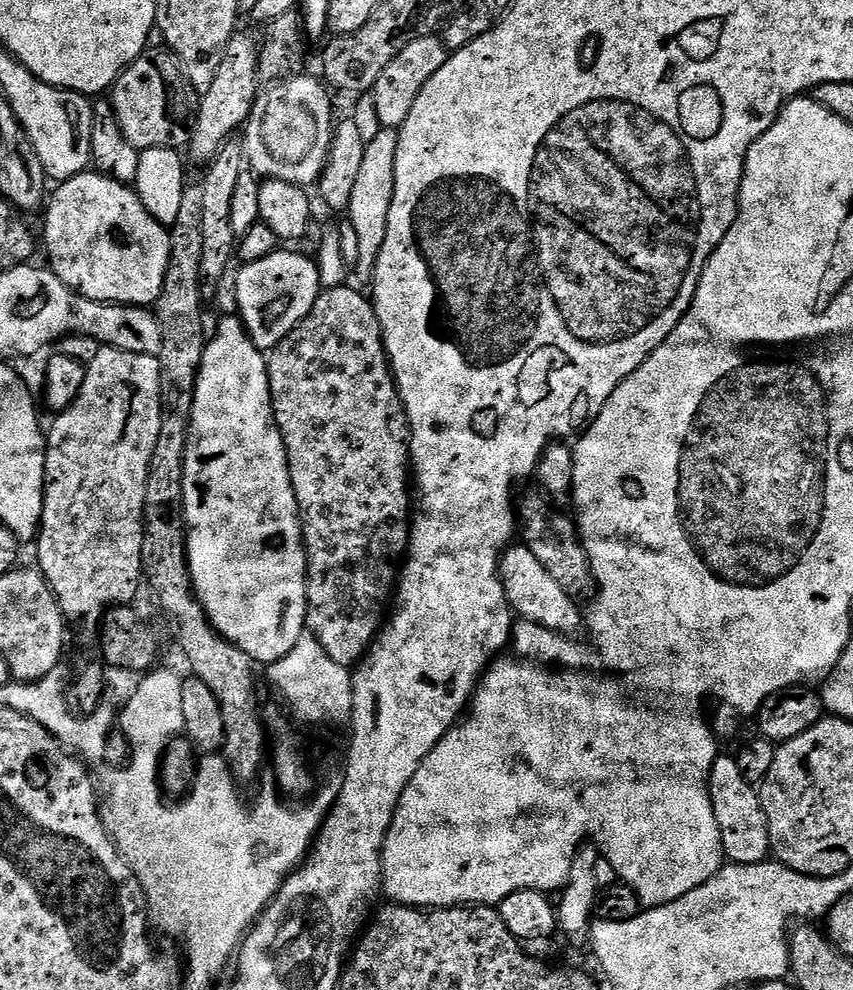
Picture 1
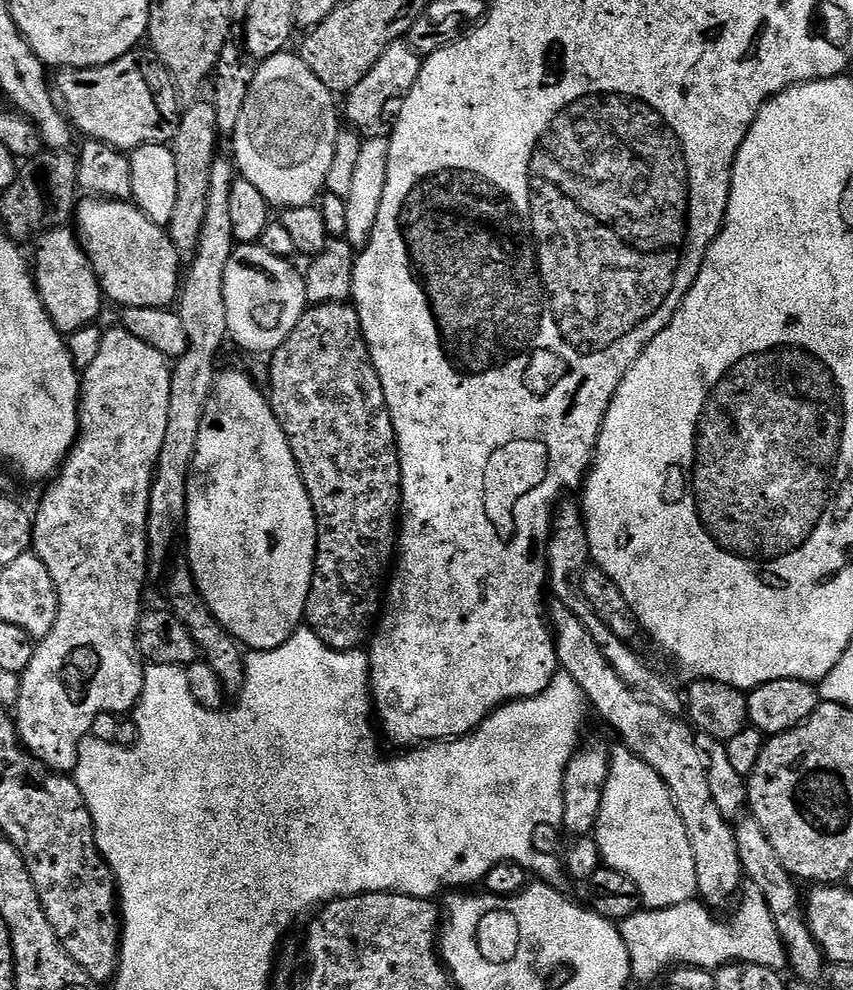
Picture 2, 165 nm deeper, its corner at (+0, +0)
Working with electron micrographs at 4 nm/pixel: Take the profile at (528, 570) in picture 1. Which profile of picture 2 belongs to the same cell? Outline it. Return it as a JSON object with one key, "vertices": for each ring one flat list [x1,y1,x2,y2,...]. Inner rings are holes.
{"vertices":[[557,603,554,608,550,612,550,627,556,641,557,665,568,672,570,678,574,678,574,682,584,691,584,698,591,711,596,711,620,735,619,743,650,765,670,790,690,838,699,899,713,910,724,908,728,903,731,905,742,888,736,833,718,806,714,806,706,756,700,750,697,737,692,737,693,731,683,719,669,716,658,706,633,694,626,682,618,678,614,666,606,662,602,650,598,650,598,642,590,638,590,632,581,620,562,604]]}

